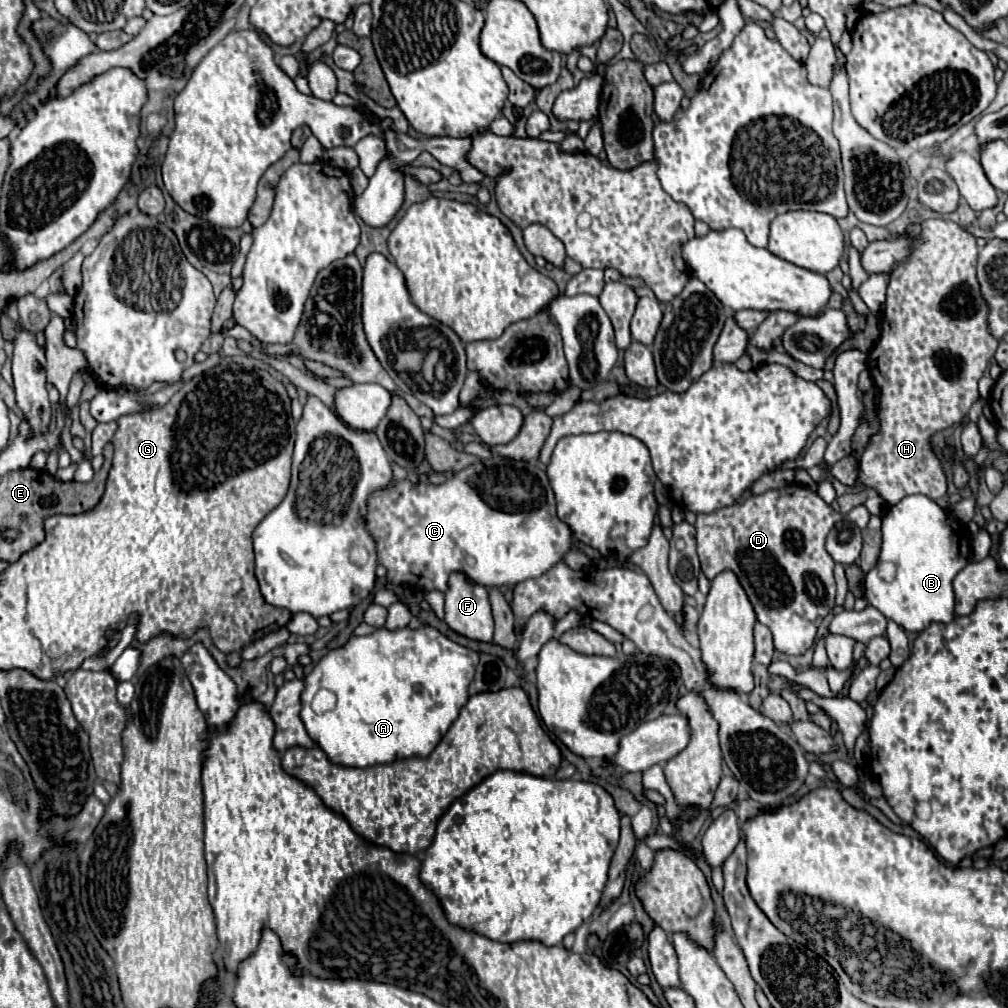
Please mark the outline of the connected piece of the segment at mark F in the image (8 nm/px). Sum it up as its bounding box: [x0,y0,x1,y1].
[445,572,493,642]

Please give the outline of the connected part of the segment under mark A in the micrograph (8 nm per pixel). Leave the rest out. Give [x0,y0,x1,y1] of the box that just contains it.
[301,624,479,768]

